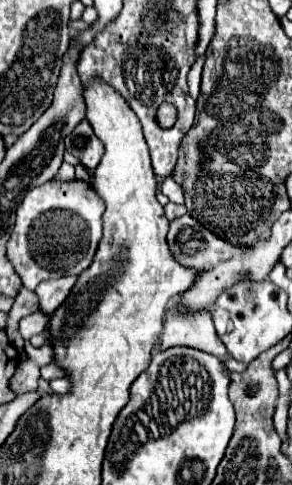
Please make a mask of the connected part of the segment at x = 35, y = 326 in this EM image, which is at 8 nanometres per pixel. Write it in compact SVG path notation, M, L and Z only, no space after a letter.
M37 311L37 313L21 319L21 323L19 323L19 333L21 333L21 337L27 341L29 337L33 337L33 335L37 335L37 333L43 333L45 327L49 325L49 321L51 321L51 315L49 315L49 313Z

